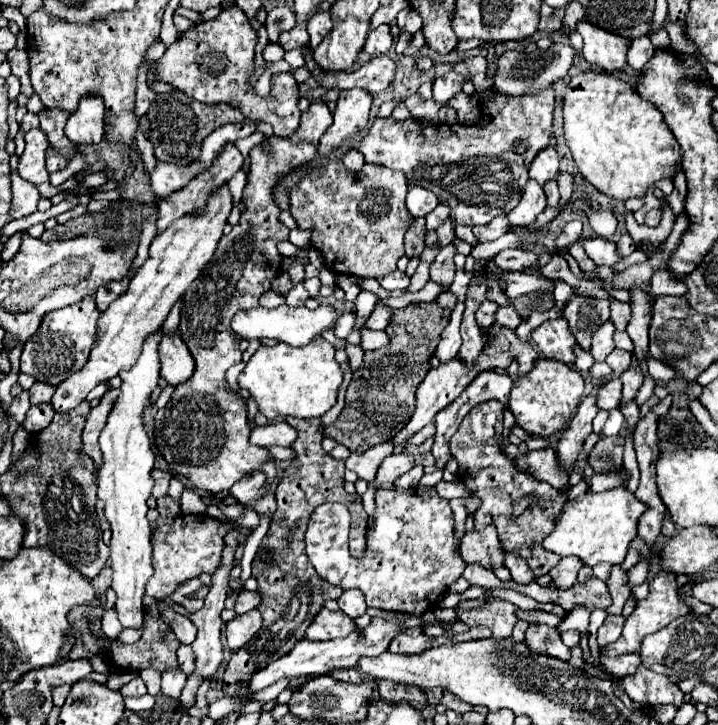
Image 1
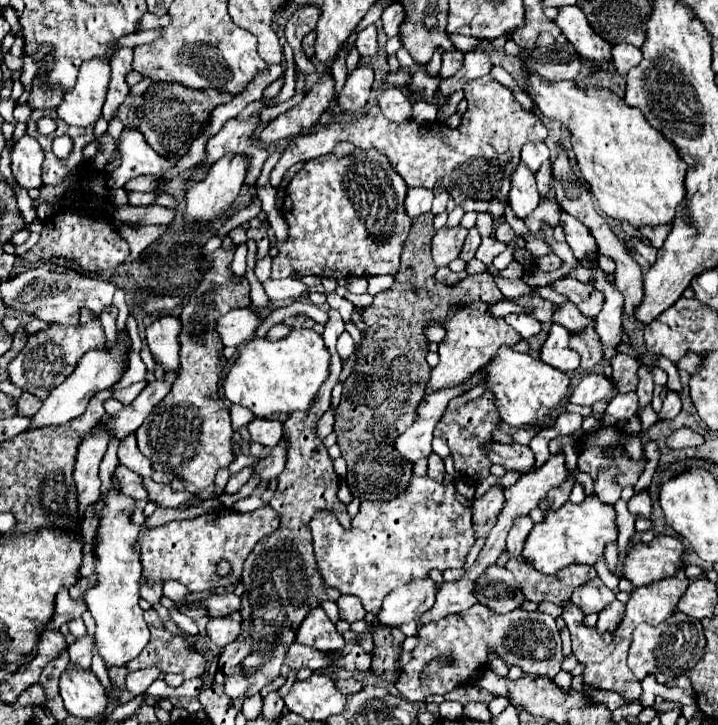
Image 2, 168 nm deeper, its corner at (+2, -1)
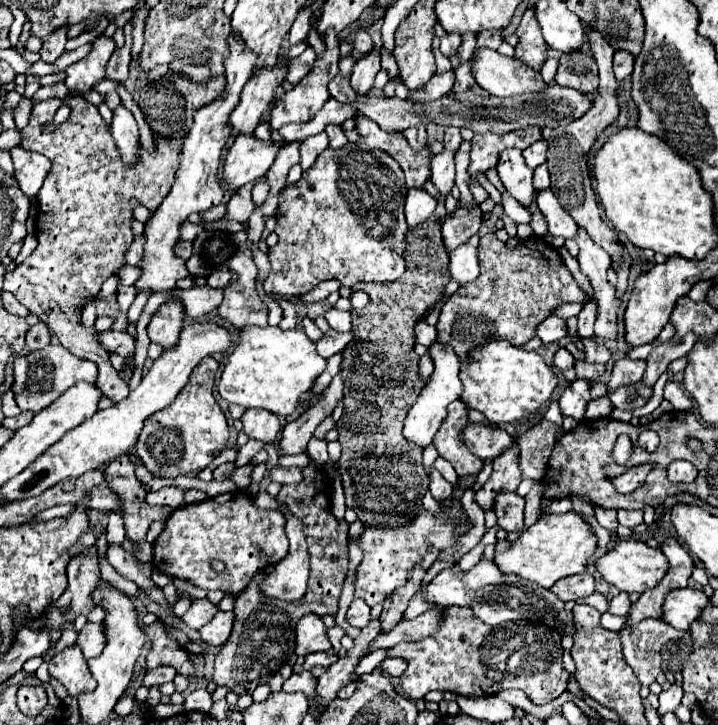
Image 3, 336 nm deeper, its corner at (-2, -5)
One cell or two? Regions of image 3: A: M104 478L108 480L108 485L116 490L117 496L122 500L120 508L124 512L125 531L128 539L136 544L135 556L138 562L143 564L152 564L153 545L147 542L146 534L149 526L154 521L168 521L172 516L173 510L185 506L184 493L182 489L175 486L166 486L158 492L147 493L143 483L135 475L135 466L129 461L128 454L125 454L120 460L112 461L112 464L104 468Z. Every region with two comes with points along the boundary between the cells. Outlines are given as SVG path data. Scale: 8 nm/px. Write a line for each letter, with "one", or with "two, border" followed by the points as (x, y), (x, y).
A: two, border (147, 493), (144, 498), (150, 504), (168, 504), (174, 509)

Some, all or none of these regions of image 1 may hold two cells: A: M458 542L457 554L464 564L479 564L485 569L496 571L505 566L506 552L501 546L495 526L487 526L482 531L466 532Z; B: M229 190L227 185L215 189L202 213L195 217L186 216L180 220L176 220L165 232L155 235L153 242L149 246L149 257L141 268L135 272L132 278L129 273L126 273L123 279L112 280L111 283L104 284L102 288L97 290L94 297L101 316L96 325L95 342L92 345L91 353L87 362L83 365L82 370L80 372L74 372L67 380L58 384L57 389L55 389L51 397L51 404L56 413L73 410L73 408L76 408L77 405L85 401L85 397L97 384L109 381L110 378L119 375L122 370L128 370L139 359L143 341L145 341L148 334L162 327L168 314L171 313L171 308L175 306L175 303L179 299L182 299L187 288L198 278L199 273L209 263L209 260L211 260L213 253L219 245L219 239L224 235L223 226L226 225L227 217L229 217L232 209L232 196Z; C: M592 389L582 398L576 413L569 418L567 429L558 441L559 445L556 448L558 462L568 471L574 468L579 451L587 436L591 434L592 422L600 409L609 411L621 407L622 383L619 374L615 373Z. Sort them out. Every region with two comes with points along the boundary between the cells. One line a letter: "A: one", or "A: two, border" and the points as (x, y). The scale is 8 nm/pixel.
A: one
B: two, border (131, 278), (125, 291), (101, 313)
C: two, border (602, 382), (595, 397), (595, 402), (599, 409)

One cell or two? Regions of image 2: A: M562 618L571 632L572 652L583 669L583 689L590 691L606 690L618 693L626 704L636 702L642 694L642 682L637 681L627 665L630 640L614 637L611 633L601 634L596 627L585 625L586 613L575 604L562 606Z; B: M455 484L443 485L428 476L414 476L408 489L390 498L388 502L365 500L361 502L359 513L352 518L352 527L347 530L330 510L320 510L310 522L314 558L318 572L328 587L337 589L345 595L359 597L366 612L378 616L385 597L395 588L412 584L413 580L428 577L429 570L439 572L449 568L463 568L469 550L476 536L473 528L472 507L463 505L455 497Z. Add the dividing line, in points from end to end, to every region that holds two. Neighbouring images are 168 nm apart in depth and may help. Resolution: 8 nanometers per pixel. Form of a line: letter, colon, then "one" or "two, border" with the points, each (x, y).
A: one
B: one

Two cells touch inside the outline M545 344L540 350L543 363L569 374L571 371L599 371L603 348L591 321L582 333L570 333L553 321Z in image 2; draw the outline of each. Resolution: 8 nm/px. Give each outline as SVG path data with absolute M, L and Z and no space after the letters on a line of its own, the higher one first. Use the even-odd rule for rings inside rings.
M555 321L552 322L548 333L549 336L540 350L541 361L565 374L580 371L579 354L569 346L571 333Z
M593 321L582 330L582 333L571 333L569 346L579 354L580 371L599 371L599 363L604 359L604 349L598 340Z

